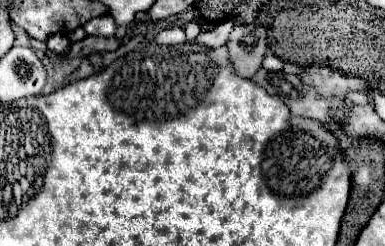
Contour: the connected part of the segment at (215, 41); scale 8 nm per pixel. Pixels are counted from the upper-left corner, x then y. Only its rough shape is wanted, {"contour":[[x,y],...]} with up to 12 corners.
{"contour":[[223,21],[201,33],[195,43],[211,49],[225,45],[235,21]]}

